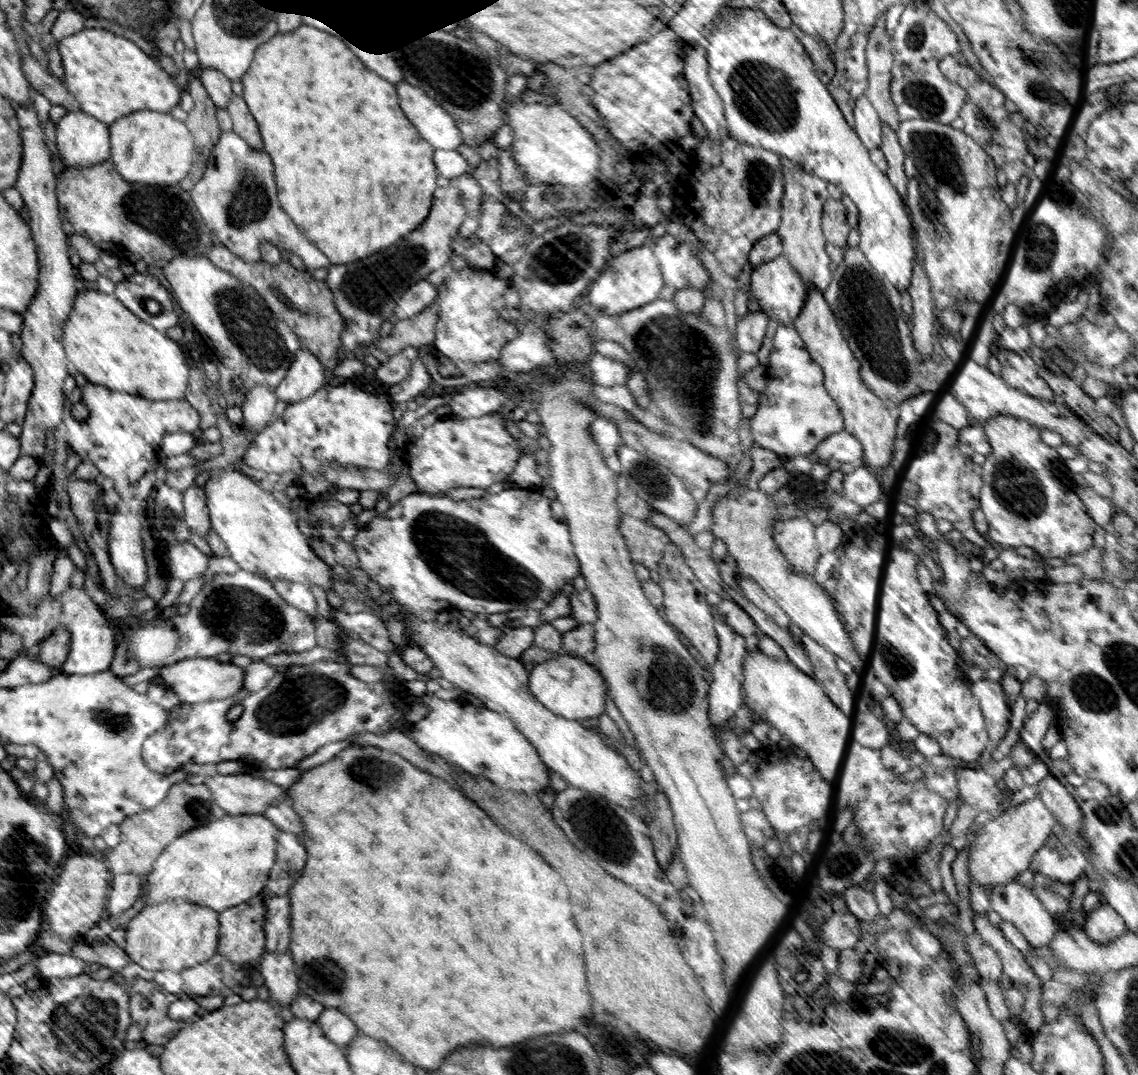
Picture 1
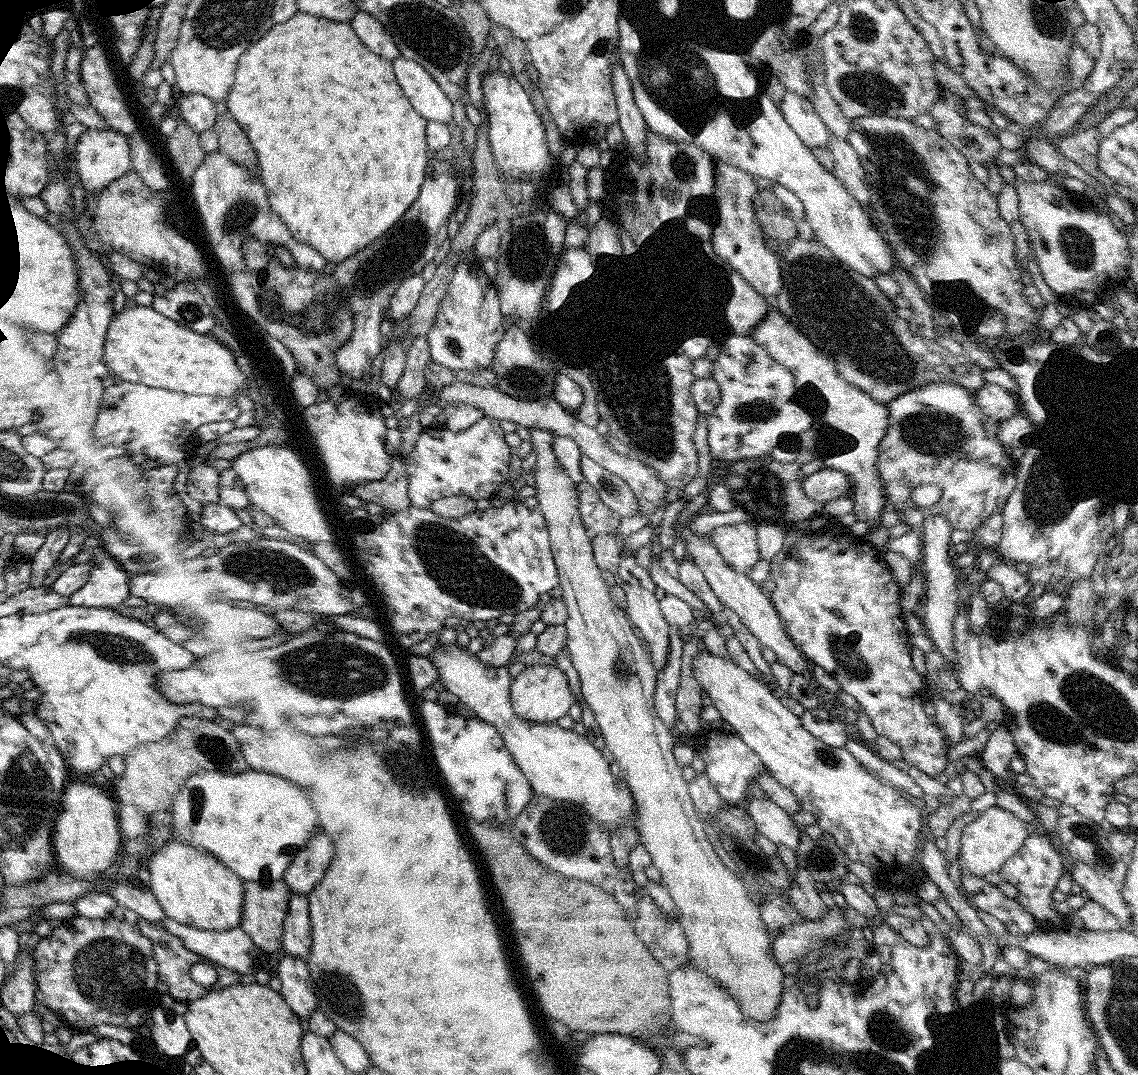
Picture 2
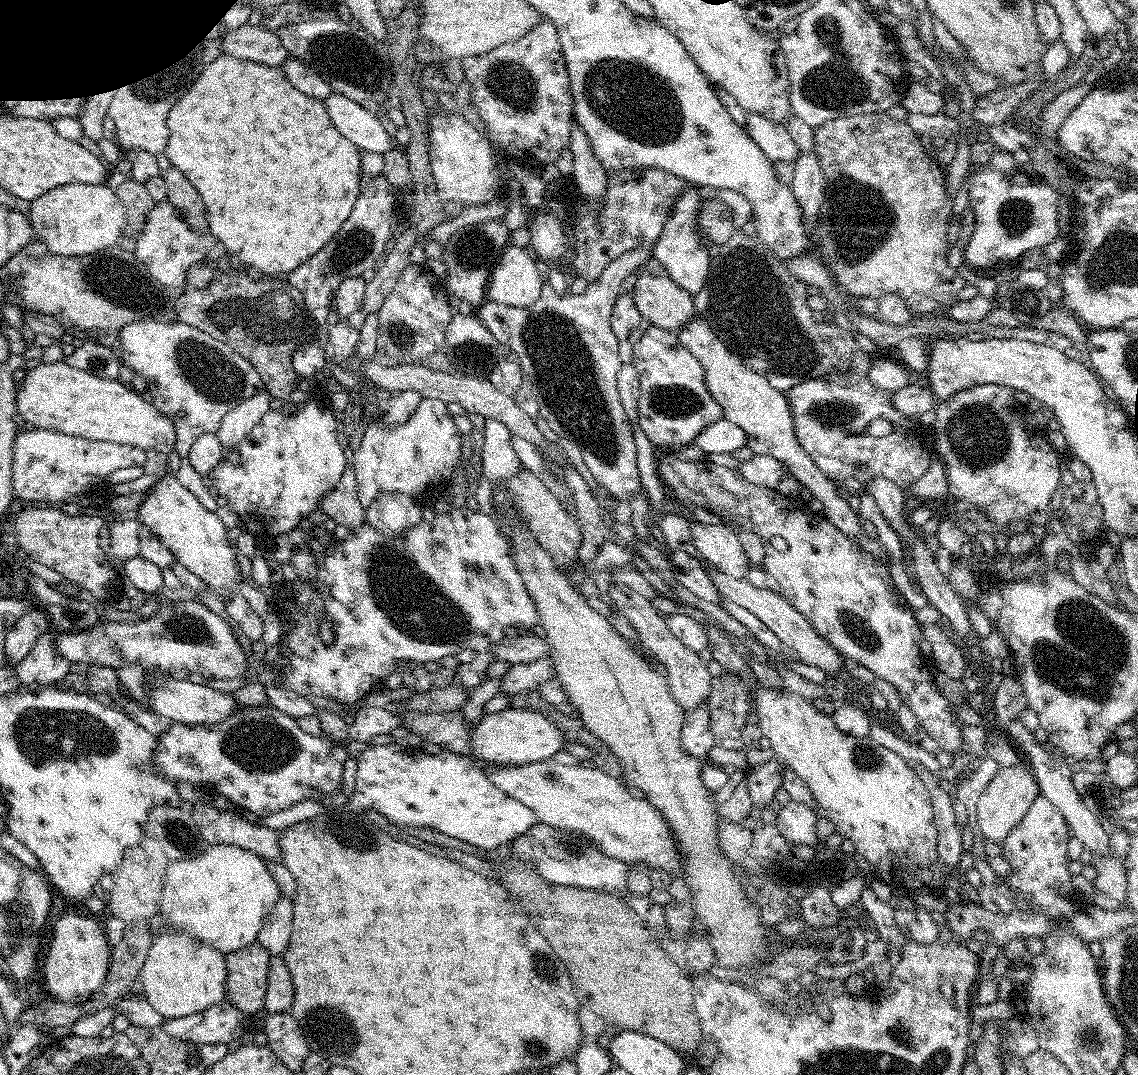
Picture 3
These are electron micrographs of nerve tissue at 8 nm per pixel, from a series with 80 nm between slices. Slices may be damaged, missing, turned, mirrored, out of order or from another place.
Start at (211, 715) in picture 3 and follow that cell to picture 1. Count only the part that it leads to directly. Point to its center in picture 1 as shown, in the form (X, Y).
(198, 680)

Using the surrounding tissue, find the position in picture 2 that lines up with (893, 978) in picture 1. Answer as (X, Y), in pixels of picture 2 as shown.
(890, 966)

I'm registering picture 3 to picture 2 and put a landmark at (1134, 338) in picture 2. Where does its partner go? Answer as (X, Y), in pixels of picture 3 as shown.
(1054, 301)

